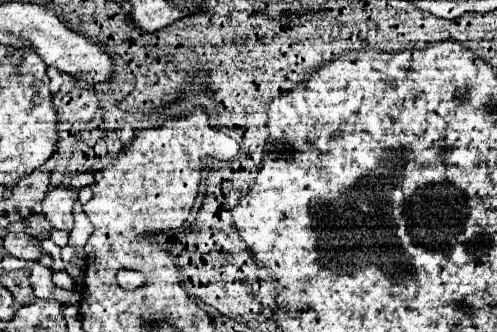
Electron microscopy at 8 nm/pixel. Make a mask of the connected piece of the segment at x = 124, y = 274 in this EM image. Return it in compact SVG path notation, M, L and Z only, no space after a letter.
M119 269L117 273L117 285L123 289L137 289L145 285L145 275L139 271L129 271L129 269Z

